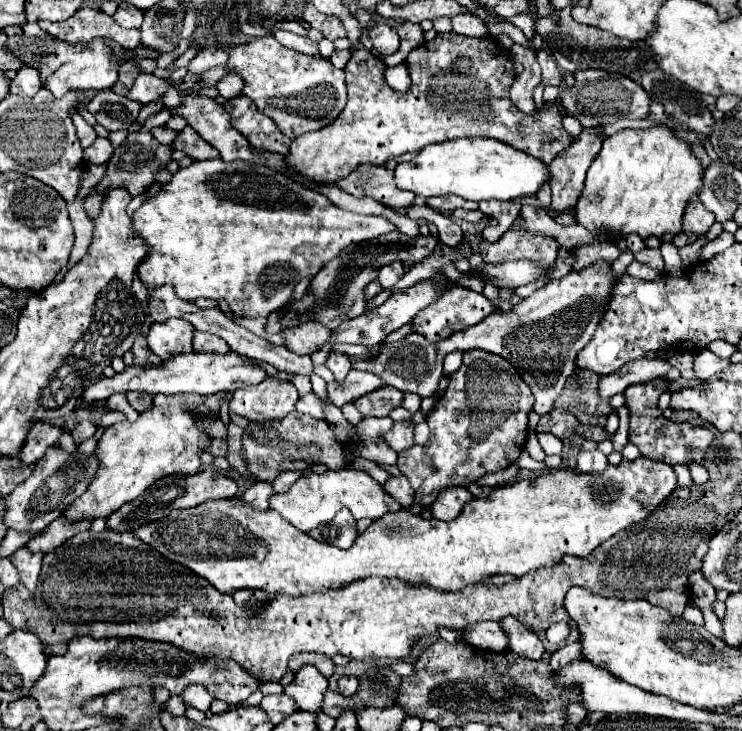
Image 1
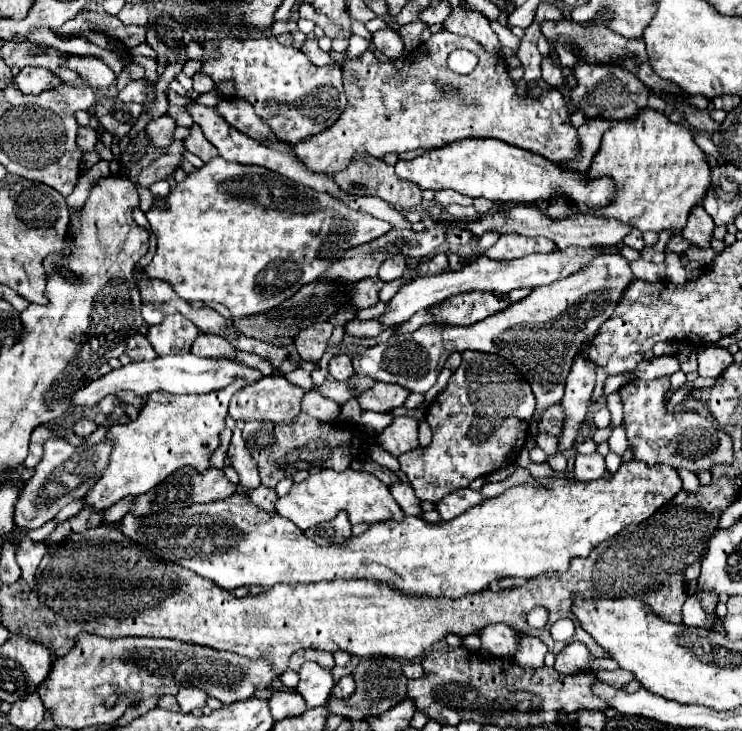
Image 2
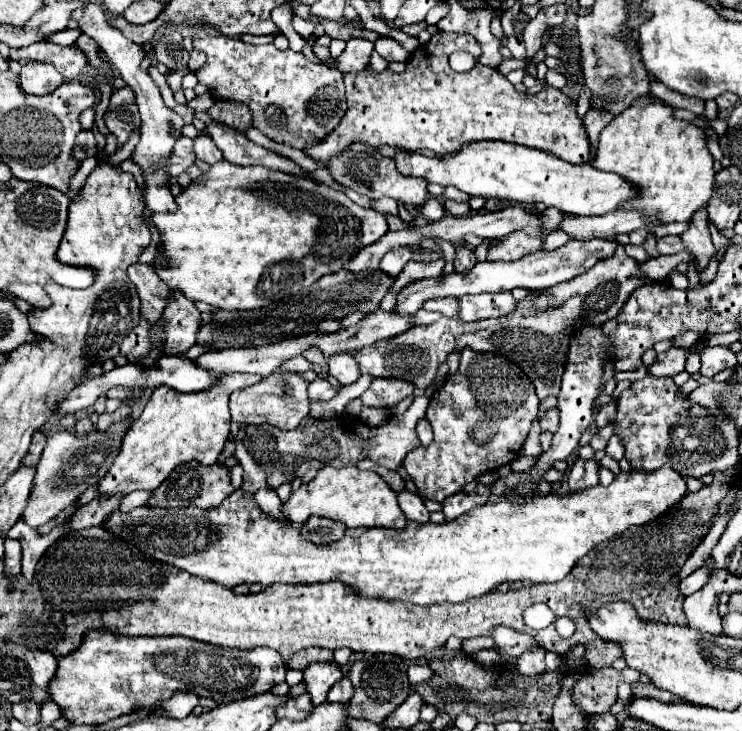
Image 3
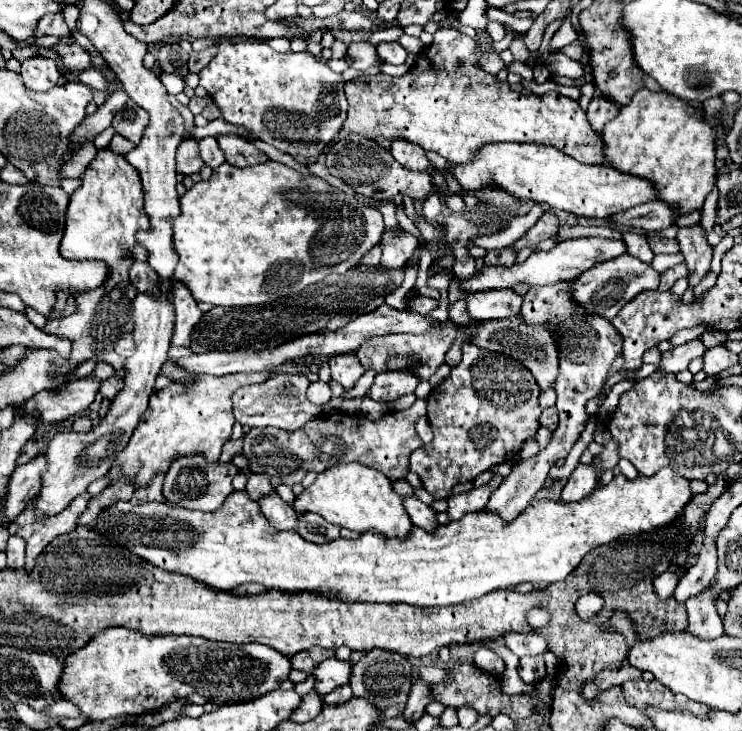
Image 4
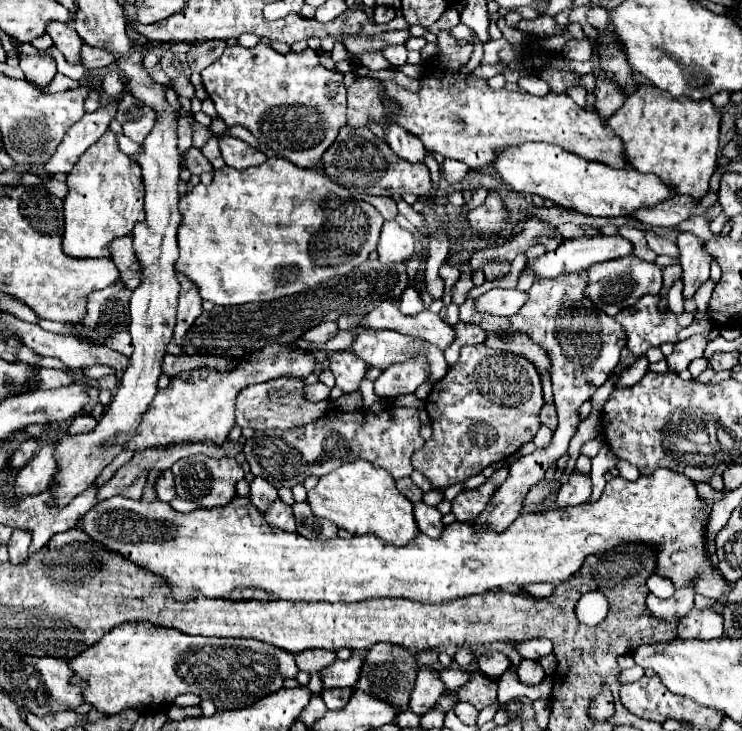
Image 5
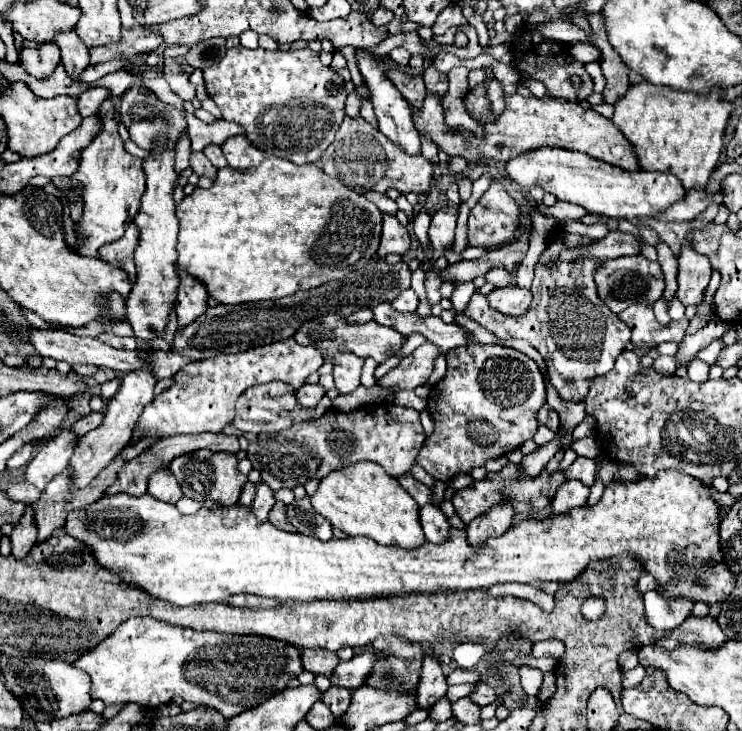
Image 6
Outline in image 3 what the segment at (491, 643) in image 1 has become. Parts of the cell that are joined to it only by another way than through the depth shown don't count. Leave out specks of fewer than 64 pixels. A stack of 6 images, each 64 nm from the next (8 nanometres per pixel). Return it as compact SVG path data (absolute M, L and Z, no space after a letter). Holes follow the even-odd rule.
M504 626L494 628L492 640L494 640L494 646L498 648L500 654L508 654L508 656L514 656L514 658L518 658L524 650L530 650L532 646L538 644L530 634L508 630Z

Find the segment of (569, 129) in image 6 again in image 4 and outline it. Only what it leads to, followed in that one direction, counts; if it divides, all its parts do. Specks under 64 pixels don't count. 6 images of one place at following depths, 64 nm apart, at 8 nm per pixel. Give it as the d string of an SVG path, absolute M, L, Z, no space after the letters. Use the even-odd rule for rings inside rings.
M438 30L434 34L434 42L418 52L414 66L404 76L394 78L388 74L376 74L358 76L356 80L346 82L346 98L350 106L346 122L332 142L346 140L350 134L362 134L368 140L376 140L378 136L386 140L402 138L418 144L424 150L438 152L448 162L470 162L482 146L494 142L530 142L556 146L566 156L572 156L574 160L584 164L606 164L602 156L602 138L590 128L586 112L578 106L576 100L566 98L558 92L546 92L544 96L514 92L508 82L498 82L494 74L484 72L476 64L474 54L470 56L468 50L464 50L464 44L468 44L468 40L474 44L472 38L464 36L458 30ZM458 58L468 58L468 62L460 66Z

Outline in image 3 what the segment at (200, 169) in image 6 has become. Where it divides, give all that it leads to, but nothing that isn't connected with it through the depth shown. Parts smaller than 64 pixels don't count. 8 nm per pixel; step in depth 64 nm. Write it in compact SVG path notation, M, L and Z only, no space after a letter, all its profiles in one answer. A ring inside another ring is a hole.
M180 136L178 144L174 146L174 152L170 154L170 178L176 178L180 172L186 172L188 166L192 166L196 160L192 152L192 140Z

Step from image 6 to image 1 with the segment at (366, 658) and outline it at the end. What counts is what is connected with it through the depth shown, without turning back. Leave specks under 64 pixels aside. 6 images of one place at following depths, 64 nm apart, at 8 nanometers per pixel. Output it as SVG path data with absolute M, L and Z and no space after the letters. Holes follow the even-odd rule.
M306 664L296 672L294 682L290 682L284 688L284 694L288 694L298 704L298 710L318 712L326 688L328 688L328 680L316 668Z

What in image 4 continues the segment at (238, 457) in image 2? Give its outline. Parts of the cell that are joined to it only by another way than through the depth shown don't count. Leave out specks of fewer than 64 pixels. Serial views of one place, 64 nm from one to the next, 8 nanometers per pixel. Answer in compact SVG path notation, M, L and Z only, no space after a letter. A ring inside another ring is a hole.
M248 472L248 482L246 482L246 492L252 500L260 500L262 496L266 496L268 492L274 492L270 480L264 474L256 474L256 472Z

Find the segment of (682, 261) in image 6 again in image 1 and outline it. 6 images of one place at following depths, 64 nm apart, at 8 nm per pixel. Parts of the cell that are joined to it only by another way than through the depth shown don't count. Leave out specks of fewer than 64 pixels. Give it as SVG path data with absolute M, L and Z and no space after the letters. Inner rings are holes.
M694 194L690 198L690 206L686 206L686 212L682 218L682 230L694 232L694 234L706 234L714 222L716 222L714 214L710 214L706 206L700 202L698 194Z

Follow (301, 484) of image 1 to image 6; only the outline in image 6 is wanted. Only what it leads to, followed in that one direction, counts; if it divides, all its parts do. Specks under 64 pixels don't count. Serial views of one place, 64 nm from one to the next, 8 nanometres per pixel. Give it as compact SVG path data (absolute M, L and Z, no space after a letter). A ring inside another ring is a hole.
M362 460L330 472L320 480L318 490L310 500L318 514L328 518L334 528L340 528L348 536L368 536L378 544L398 548L418 548L426 540L418 520L418 504L380 464Z

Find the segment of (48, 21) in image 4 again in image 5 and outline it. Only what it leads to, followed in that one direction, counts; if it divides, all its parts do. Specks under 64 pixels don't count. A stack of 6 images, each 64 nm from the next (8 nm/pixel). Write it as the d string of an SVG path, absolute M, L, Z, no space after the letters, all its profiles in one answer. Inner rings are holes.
M54 22L54 24L48 24L46 26L46 34L52 36L54 46L66 56L66 60L70 64L80 64L80 46L82 46L82 40L74 32L72 26Z

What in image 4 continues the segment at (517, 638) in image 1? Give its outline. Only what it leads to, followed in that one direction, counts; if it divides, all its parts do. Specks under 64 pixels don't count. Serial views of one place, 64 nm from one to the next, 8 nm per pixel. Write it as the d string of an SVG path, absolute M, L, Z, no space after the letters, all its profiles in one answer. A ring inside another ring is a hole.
M524 656L524 658L520 658L518 674L520 674L520 678L522 678L524 682L542 680L542 678L546 676L544 658L542 658L542 656Z

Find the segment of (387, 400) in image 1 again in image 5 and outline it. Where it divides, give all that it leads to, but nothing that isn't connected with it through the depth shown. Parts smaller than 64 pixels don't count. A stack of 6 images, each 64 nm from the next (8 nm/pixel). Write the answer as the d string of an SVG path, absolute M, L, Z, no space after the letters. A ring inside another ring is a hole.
M424 354L386 368L374 380L374 392L380 398L396 398L402 394L412 394L420 384L428 380L428 364Z

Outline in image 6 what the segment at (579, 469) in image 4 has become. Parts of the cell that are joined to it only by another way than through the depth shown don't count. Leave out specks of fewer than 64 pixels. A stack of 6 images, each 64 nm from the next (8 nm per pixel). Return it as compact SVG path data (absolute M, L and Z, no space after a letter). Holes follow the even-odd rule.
M566 480L558 488L558 492L550 504L552 512L564 514L574 506L584 506L588 500L588 494L590 494L590 488L586 484L582 484L580 480Z

